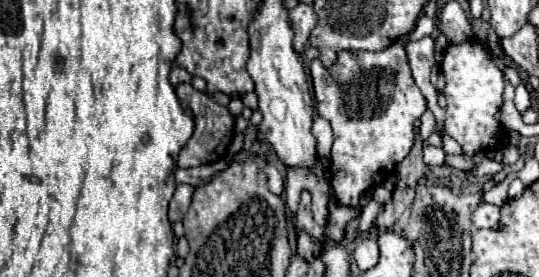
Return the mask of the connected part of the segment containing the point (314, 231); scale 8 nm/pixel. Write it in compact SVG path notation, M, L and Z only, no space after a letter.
M307 191L301 193L301 203L299 203L299 211L295 217L295 225L301 227L303 231L307 231L313 237L321 237L321 227L313 221L313 213L311 213L311 195Z

